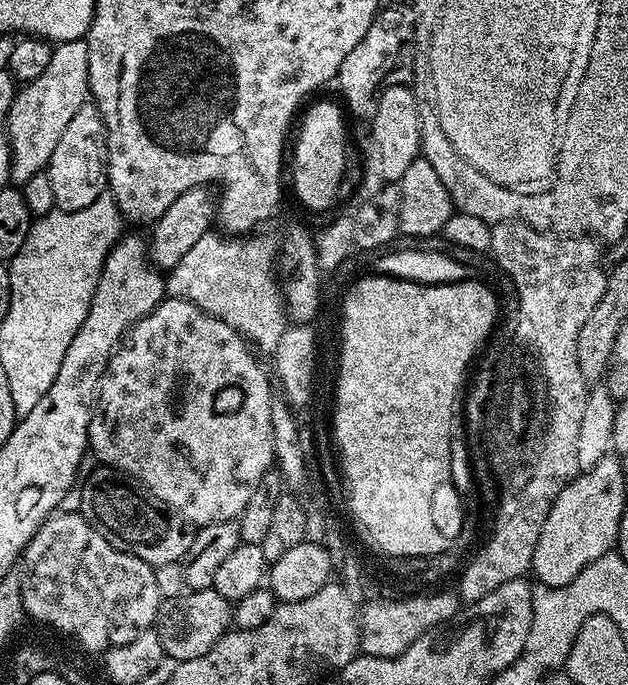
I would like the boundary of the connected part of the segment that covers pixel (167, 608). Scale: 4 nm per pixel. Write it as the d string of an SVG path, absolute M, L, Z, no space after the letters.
M213 587L196 591L184 590L181 596L161 599L156 615L155 630L162 638L164 654L178 662L190 658L202 658L214 642L218 642L233 627L233 601L227 600Z

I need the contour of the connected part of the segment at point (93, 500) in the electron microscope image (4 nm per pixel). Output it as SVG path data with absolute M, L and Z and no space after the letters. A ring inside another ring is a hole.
M96 466L96 469L79 485L80 505L78 511L83 516L85 522L94 526L110 546L130 554L134 558L142 558L142 562L153 566L160 564L172 564L183 561L184 556L190 550L191 543L194 542L197 529L189 524L183 516L179 516L173 508L166 506L162 498L158 498L144 484L140 484L133 476L127 476L117 468L107 466Z

